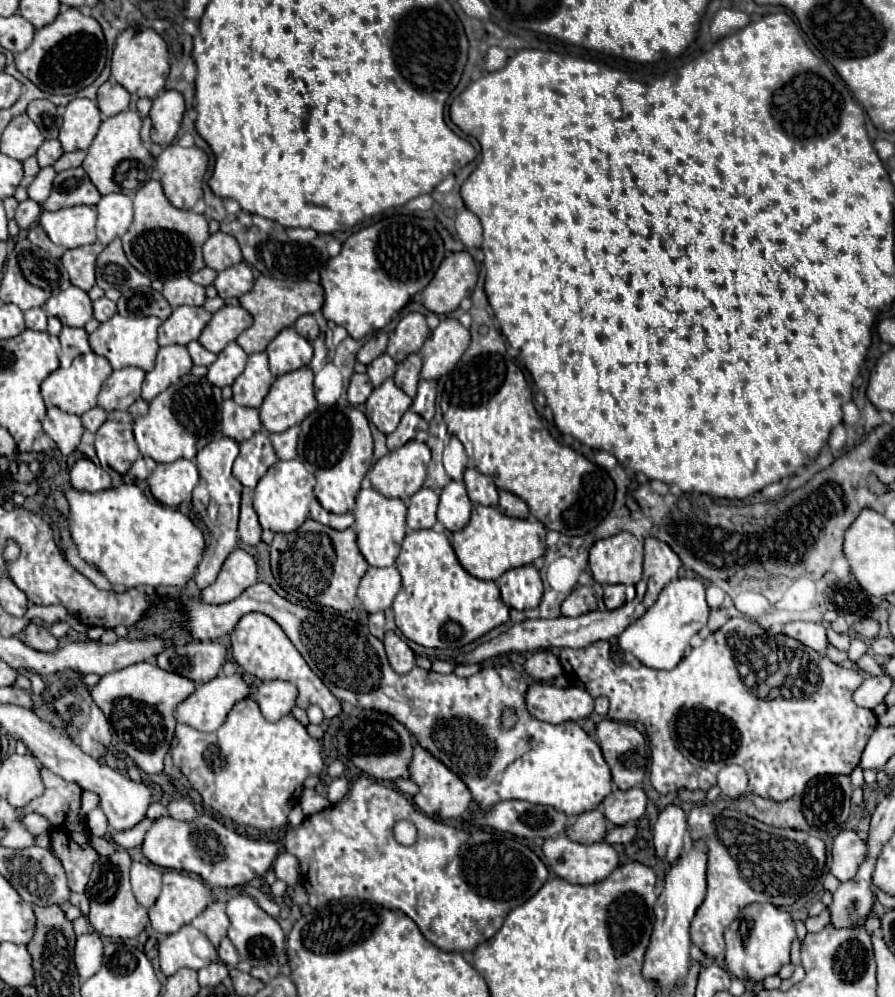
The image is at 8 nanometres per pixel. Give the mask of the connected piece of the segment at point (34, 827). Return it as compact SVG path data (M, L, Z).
M30 813L23 817L23 825L29 829L29 833L33 835L41 835L47 833L51 829L51 823L47 817L43 817L37 813Z

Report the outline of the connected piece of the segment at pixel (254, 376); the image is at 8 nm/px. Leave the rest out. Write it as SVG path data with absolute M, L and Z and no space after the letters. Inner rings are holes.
M267 353L249 355L245 371L233 383L233 401L243 407L259 407L275 377L269 371Z

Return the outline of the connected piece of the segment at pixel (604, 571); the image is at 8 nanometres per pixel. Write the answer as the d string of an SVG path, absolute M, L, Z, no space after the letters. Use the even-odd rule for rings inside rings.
M629 531L599 539L589 551L589 571L601 585L635 585L643 571L643 543Z

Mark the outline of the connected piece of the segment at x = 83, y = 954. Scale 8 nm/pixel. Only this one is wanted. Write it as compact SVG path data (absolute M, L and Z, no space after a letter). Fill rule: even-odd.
M87 933L87 935L77 937L73 961L75 961L81 981L97 973L97 969L101 967L101 957L103 957L103 943L97 933Z

